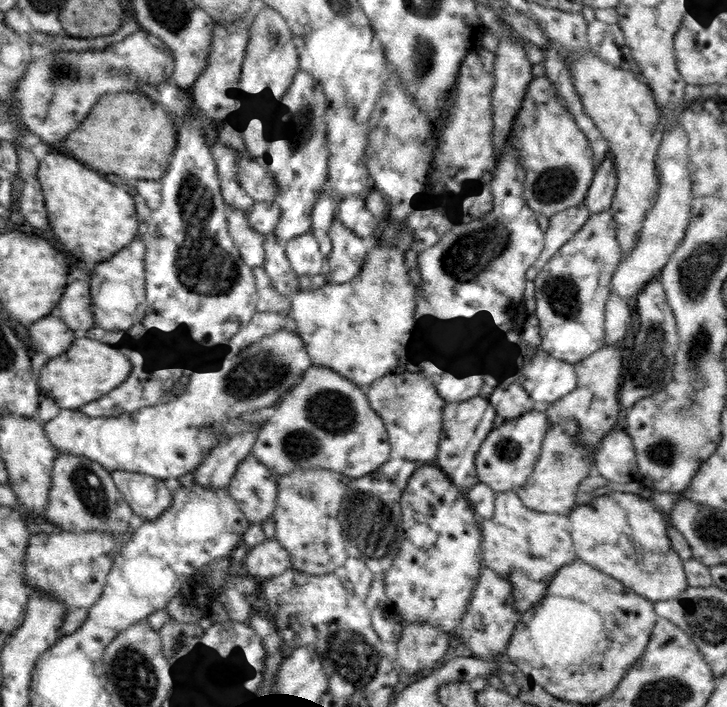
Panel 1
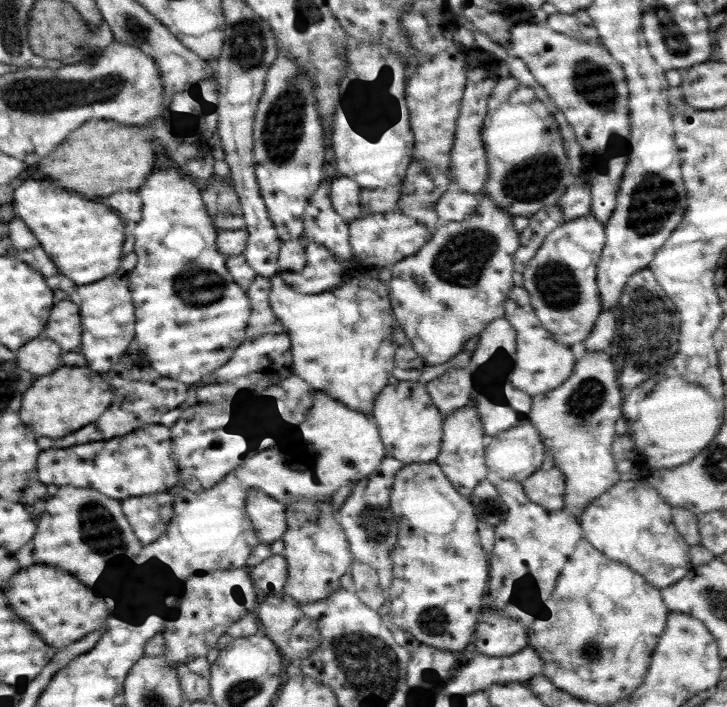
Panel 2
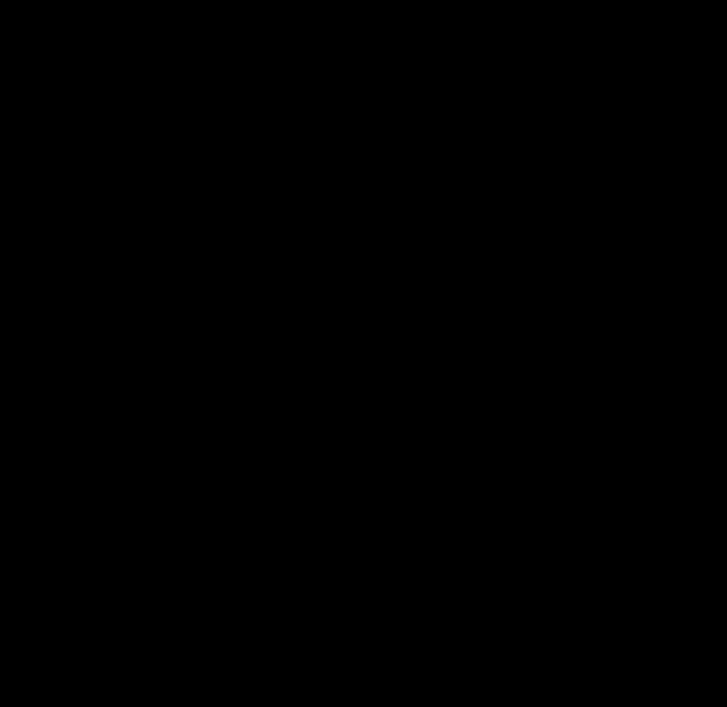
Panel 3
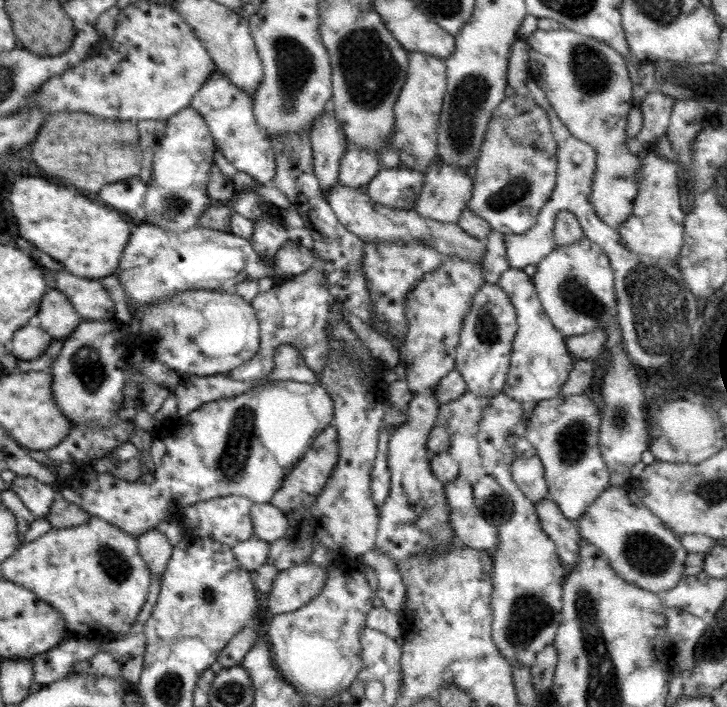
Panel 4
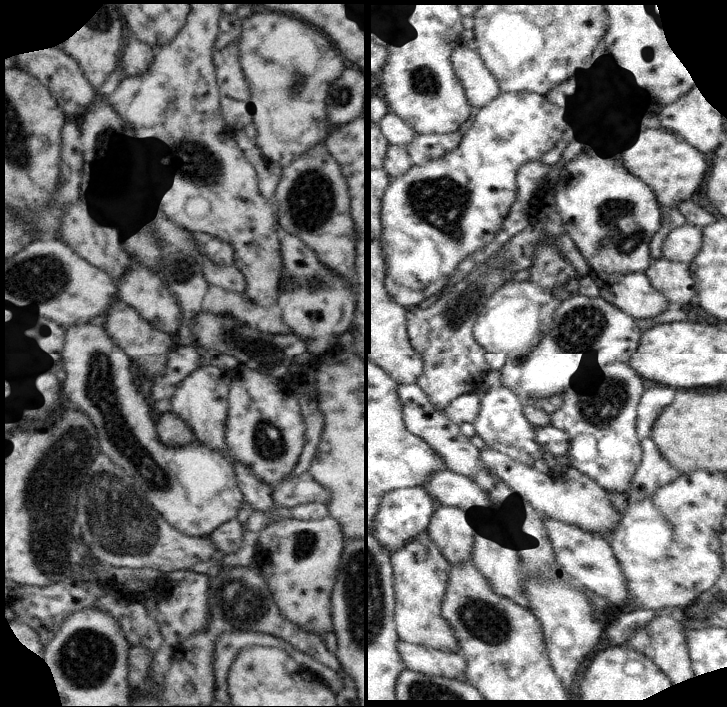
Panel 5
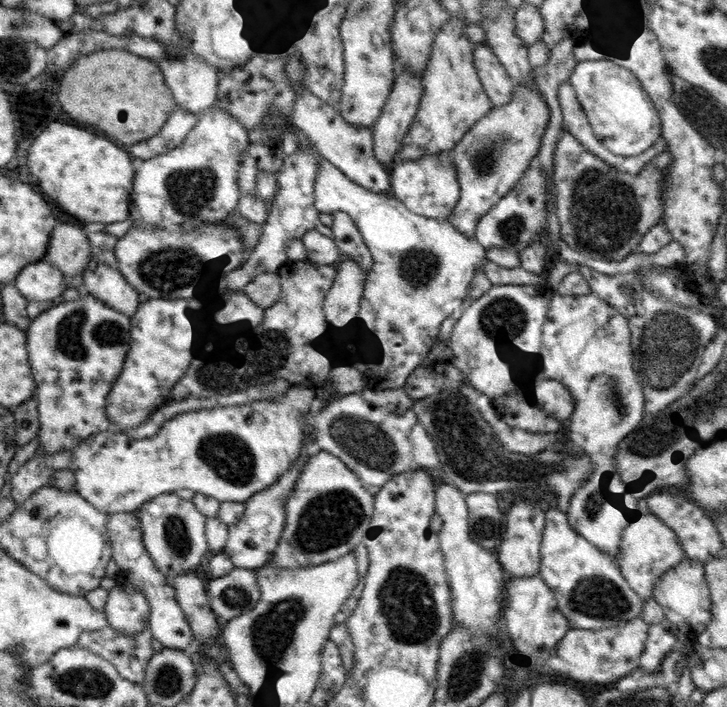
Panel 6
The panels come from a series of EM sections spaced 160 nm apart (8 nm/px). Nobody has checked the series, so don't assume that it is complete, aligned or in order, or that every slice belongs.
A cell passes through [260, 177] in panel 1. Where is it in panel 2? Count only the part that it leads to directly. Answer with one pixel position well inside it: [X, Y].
[219, 197]

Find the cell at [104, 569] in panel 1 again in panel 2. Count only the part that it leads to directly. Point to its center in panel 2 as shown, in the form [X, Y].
[55, 604]

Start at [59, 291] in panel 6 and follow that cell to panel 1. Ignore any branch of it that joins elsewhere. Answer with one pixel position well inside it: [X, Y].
[49, 336]

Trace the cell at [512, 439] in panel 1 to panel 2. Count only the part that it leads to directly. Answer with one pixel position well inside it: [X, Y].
[516, 454]

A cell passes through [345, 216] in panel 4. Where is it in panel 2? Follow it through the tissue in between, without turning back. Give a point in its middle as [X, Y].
[379, 240]

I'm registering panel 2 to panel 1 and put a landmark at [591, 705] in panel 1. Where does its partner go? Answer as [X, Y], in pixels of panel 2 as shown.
[607, 694]

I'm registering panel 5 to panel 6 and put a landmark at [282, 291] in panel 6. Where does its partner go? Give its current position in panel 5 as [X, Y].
[469, 355]

